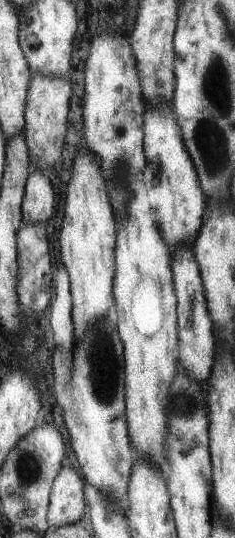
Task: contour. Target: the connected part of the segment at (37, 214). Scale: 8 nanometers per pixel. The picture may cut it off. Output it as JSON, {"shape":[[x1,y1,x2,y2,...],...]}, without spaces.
{"shape":[[33,169,25,180,21,200,21,217,24,222,42,222,52,215,54,197,47,172]]}

